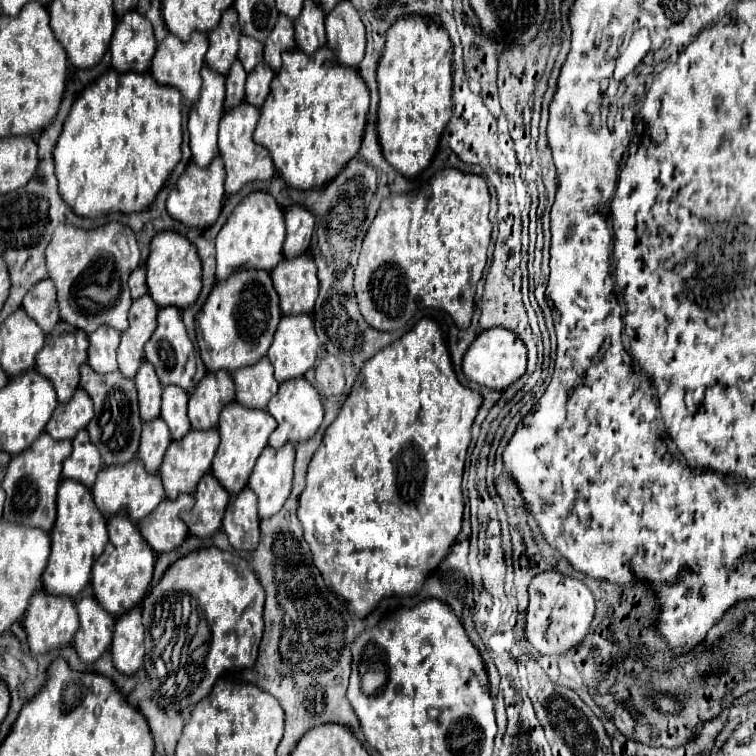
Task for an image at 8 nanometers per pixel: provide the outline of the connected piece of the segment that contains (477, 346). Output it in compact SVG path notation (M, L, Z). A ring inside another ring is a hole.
M501 327L481 331L463 357L465 377L469 381L475 381L483 387L497 389L497 391L505 391L509 385L513 385L525 373L525 367L527 367L525 345L519 341L519 337L513 331L501 329Z

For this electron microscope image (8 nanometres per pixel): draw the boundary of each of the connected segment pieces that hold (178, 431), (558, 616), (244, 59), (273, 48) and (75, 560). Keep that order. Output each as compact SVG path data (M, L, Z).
M163 387L161 417L169 425L173 439L181 439L191 429L191 423L187 419L187 399L189 395L181 387Z
M545 571L533 577L529 583L529 609L527 609L527 625L525 637L531 647L543 657L565 655L567 651L579 647L593 621L595 601L589 589L577 579L569 579L557 571Z
M241 37L239 39L239 61L243 63L245 71L253 71L257 63L263 61L263 43L257 41L257 39L251 39L251 37Z
M279 15L277 25L273 27L271 35L265 41L265 63L273 69L281 69L281 53L295 49L295 35L293 35L293 21L285 15Z
M63 479L57 489L57 521L49 533L51 555L43 571L43 587L49 595L77 597L91 579L91 567L107 545L107 519L93 505L91 491L79 481Z

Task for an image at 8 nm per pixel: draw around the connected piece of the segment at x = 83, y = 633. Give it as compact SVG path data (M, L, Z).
M83 597L77 603L77 613L81 625L75 633L73 647L79 653L81 661L95 663L99 655L111 645L115 619L113 615L105 613L105 609L101 609L93 597Z

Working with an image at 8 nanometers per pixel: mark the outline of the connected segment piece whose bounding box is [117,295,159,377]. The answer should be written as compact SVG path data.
M149 295L133 299L129 313L129 329L121 333L121 345L117 353L119 371L125 377L135 377L139 363L143 361L143 345L149 341L157 327L157 305Z

